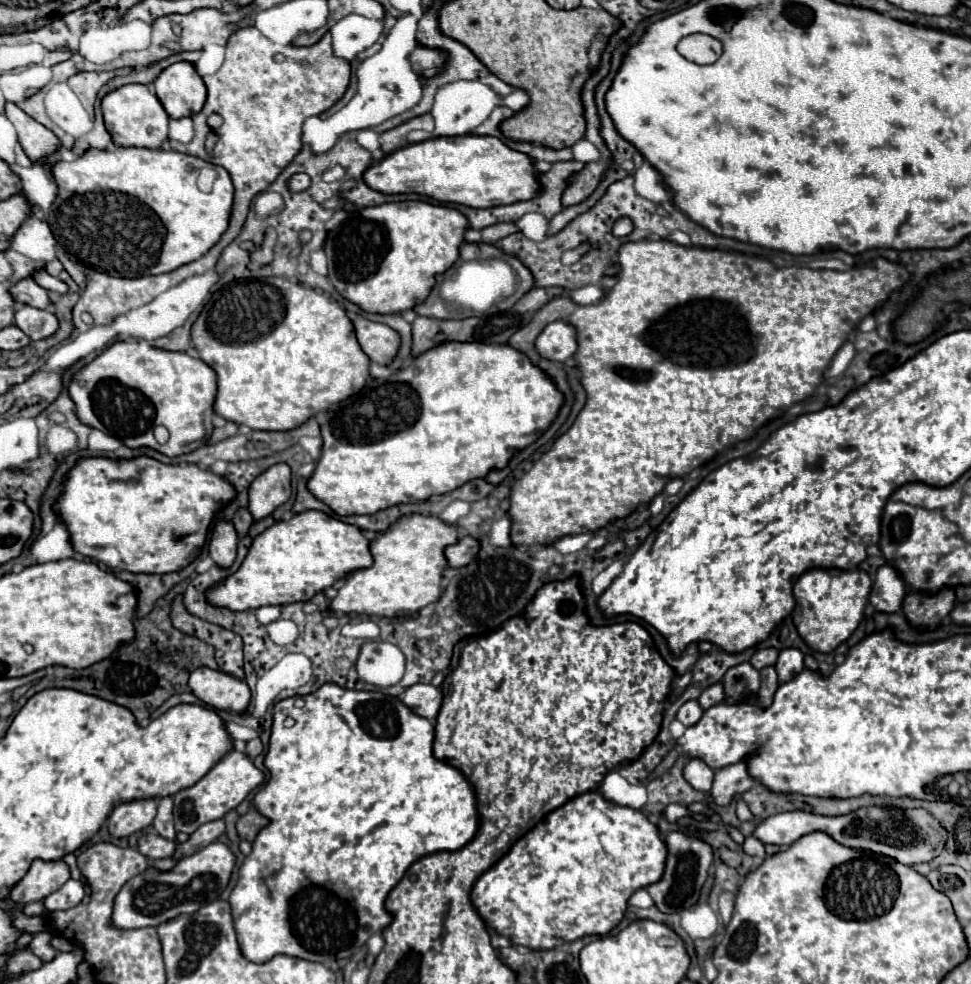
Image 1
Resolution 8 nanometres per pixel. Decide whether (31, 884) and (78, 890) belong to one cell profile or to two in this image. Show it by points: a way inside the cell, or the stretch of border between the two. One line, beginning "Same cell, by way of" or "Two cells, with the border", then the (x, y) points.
Two cells, with the border (43, 902), (48, 895), (55, 893), (68, 879), (71, 879)

